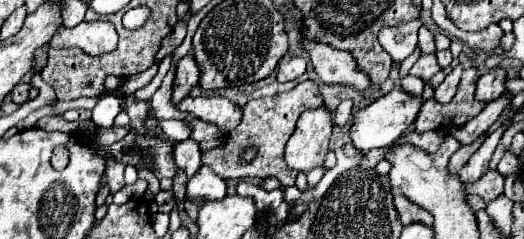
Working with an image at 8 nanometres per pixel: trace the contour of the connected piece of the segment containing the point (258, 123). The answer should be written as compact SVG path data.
M306 80L306 82L300 82L296 88L292 88L290 92L284 92L284 94L276 94L276 96L266 96L266 98L258 98L258 100L250 100L242 112L242 122L240 126L230 132L226 136L226 140L230 140L230 148L234 148L236 154L242 156L244 150L248 148L254 148L256 150L256 156L252 162L246 162L242 164L240 160L234 160L234 152L230 152L230 156L222 156L220 152L208 152L202 156L202 162L206 166L210 166L218 176L222 176L224 180L226 178L244 178L244 176L262 176L262 178L268 178L268 176L274 176L278 178L284 186L290 186L294 184L296 180L296 172L288 170L286 168L286 162L284 162L284 146L288 142L288 138L292 136L294 128L296 128L296 122L300 118L300 114L304 110L314 110L314 108L320 108L324 104L322 96L320 96L320 90L318 90L318 84L314 80Z

